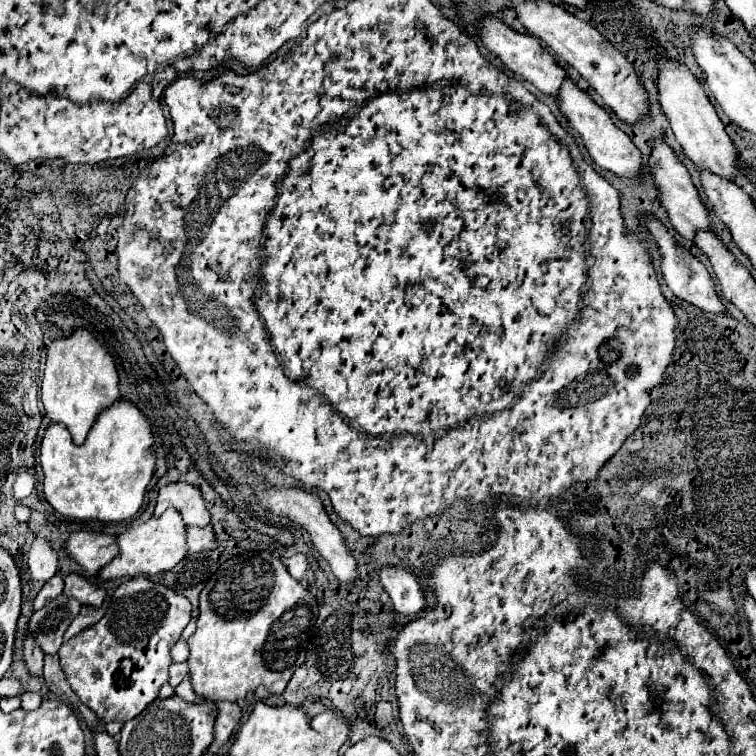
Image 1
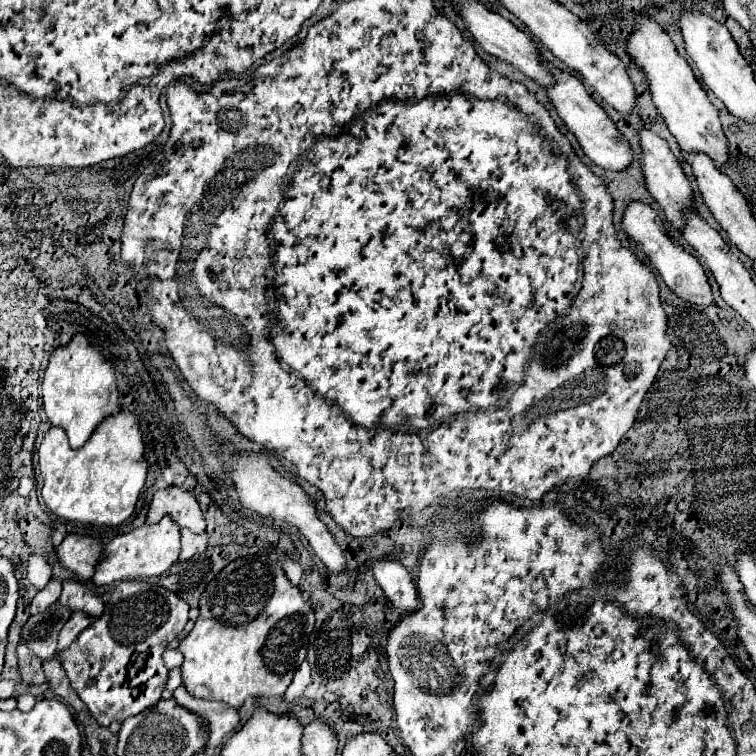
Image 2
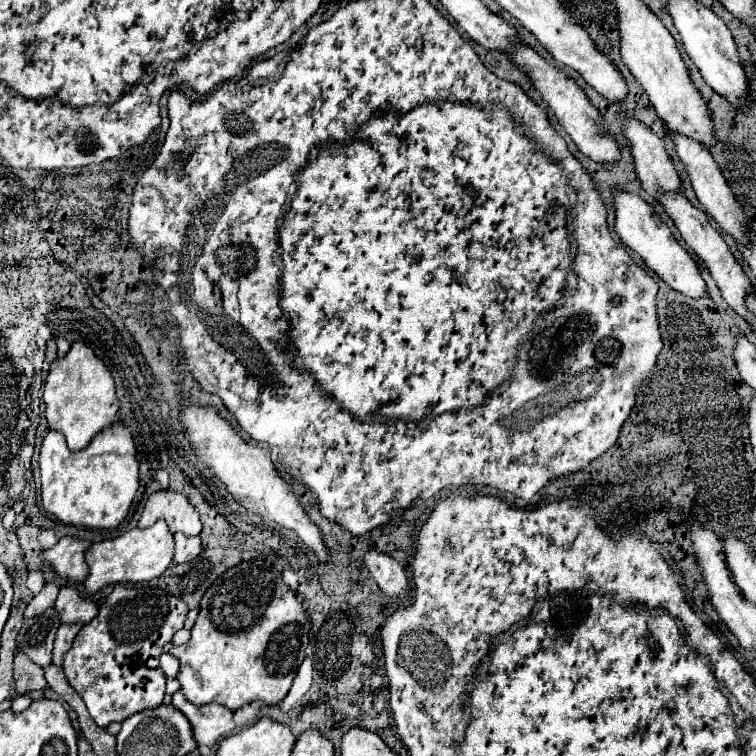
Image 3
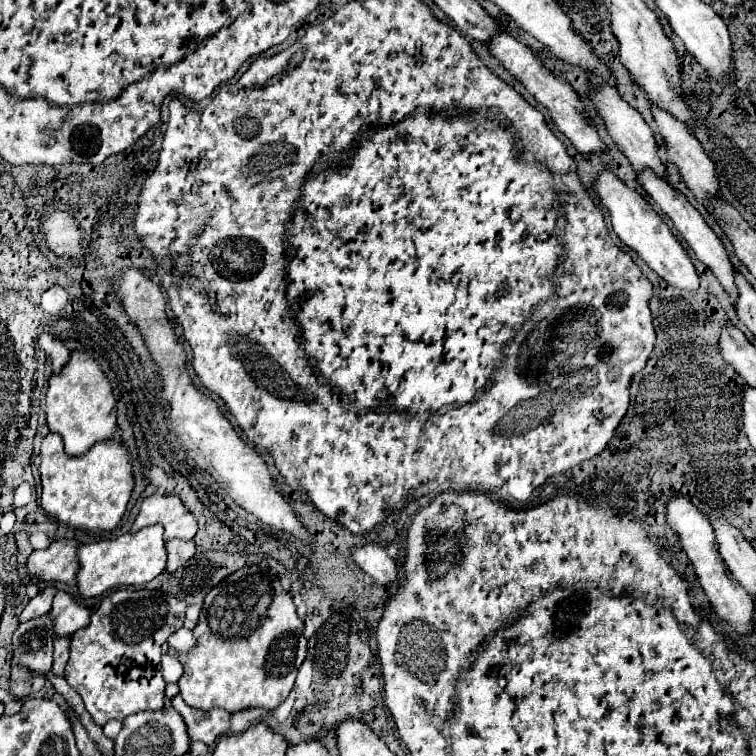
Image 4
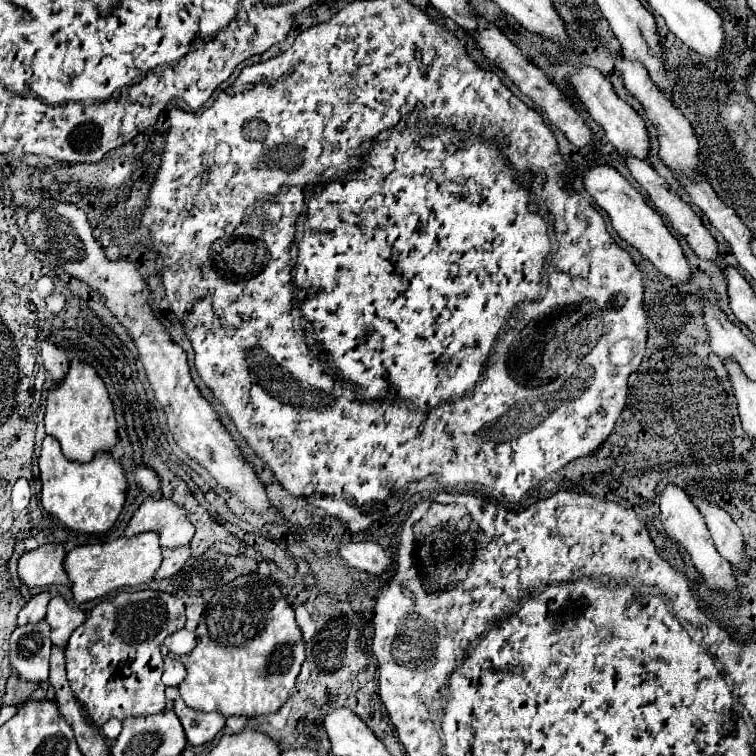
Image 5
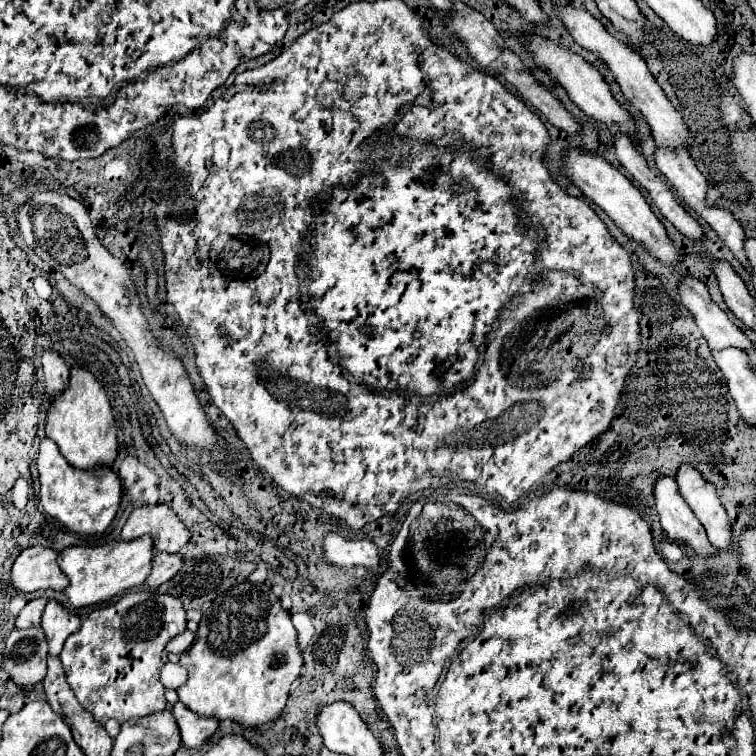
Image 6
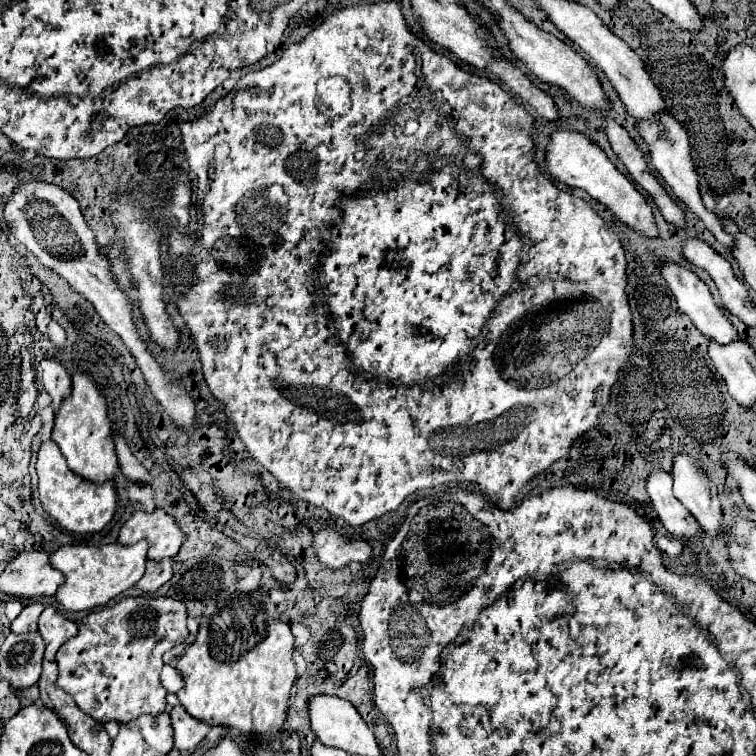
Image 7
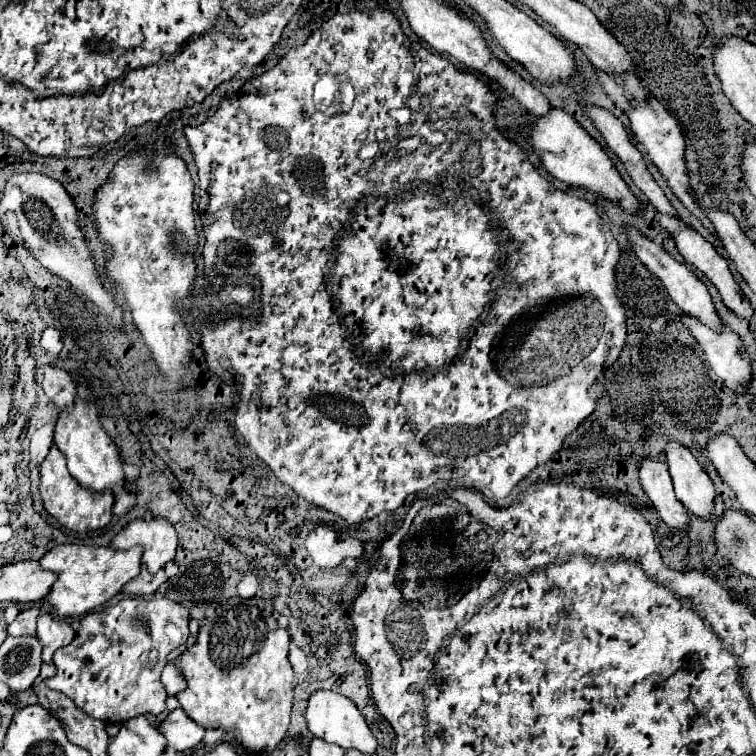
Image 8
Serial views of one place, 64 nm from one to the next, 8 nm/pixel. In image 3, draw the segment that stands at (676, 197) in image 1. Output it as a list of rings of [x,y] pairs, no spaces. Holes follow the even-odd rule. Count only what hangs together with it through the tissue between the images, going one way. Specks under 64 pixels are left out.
[[[622,114],[622,122],[626,124],[624,136],[630,144],[642,188],[652,198],[656,198],[660,190],[680,190],[680,178],[672,166],[670,156],[664,150],[664,142],[636,118],[628,118],[626,114]]]

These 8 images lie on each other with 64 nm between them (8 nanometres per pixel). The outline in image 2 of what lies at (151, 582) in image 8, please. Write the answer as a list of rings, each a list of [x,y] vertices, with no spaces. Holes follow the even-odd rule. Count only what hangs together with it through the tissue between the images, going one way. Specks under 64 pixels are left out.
[[[182,530],[180,532],[182,534],[182,538],[180,538],[180,542],[182,542],[182,550],[180,550],[180,556],[178,556],[178,560],[188,560],[188,558],[192,558],[194,554],[200,554],[200,552],[204,552],[206,550],[206,534],[192,534],[190,530]]]

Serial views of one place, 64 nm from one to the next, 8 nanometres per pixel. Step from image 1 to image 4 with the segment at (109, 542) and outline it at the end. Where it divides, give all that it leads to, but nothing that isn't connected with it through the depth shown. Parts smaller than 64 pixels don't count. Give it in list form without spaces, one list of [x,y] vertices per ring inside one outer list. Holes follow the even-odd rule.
[[[74,540],[52,542],[46,550],[34,550],[26,560],[26,570],[34,582],[62,582],[74,584],[76,576],[76,548]]]

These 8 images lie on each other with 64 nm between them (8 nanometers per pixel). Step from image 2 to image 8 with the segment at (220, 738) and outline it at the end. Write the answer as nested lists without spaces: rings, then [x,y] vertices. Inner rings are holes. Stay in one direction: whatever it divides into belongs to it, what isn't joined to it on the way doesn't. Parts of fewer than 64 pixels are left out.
[[[176,708],[160,722],[160,732],[166,738],[168,748],[172,748],[176,752],[194,748],[204,736],[204,728],[200,728],[194,720],[190,720],[182,712],[182,708]]]

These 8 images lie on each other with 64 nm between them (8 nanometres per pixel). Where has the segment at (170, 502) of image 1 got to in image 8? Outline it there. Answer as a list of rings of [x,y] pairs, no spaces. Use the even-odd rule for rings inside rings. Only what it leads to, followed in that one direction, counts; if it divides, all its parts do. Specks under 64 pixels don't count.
[[[150,518],[150,520],[134,520],[130,522],[118,536],[112,538],[110,546],[114,550],[128,550],[134,546],[142,546],[142,564],[148,568],[150,574],[156,574],[164,568],[166,562],[174,560],[178,536],[172,524],[164,518]]]

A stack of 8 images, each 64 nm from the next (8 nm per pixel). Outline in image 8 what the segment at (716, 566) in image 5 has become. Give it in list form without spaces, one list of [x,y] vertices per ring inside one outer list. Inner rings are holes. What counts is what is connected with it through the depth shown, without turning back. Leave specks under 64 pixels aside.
[[[644,458],[638,466],[640,472],[640,486],[648,494],[650,502],[658,510],[660,518],[672,528],[686,528],[688,526],[688,510],[680,504],[674,496],[672,480],[668,476],[668,466],[664,462],[656,462],[652,458]]]

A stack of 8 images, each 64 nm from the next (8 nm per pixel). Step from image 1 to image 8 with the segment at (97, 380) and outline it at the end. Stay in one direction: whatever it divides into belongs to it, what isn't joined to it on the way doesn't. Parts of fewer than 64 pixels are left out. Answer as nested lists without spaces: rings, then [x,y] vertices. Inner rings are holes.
[[[84,384],[78,386],[78,400],[74,410],[62,412],[58,416],[58,422],[54,428],[54,444],[66,456],[68,470],[80,486],[92,492],[104,492],[114,486],[122,486],[126,482],[126,474],[122,468],[124,464],[122,464],[118,446],[98,422],[98,408],[94,406],[92,394],[88,392],[88,388],[84,388]]]

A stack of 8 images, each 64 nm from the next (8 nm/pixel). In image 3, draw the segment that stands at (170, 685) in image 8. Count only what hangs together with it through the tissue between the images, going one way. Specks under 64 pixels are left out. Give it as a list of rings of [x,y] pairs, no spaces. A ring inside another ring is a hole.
[[[166,652],[160,656],[160,666],[162,666],[166,678],[176,678],[178,672],[180,672],[180,662],[174,656],[166,654]]]

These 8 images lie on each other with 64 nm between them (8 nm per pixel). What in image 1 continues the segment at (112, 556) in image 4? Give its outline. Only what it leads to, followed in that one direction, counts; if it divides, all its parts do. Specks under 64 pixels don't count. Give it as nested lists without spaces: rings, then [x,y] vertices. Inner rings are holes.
[[[166,510],[160,518],[150,518],[148,522],[120,534],[116,538],[118,556],[106,564],[98,576],[102,580],[118,580],[118,578],[134,578],[134,576],[154,576],[166,570],[172,570],[186,556],[186,526],[180,520],[176,510]]]

